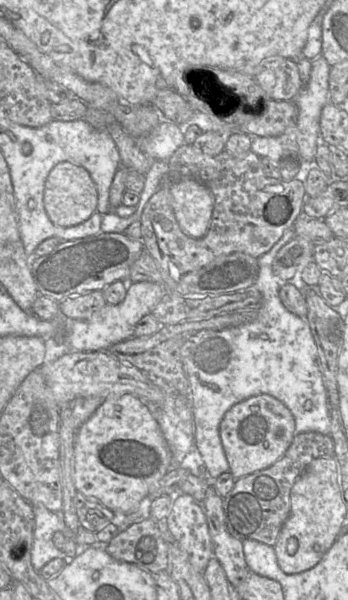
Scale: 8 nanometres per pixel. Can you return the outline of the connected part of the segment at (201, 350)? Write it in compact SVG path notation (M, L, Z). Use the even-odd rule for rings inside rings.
M293 226L285 230L283 236L281 239L265 254L261 255L257 258L258 261L258 275L257 279L253 286L255 289L257 289L262 294L262 304L261 307L258 309L258 316L255 320L253 320L250 323L236 326L236 327L230 327L223 330L201 330L195 335L191 336L181 347L180 349L180 357L182 360L183 368L185 371L185 374L189 380L190 384L190 396L189 400L191 401L191 408L194 416L194 431L195 431L195 449L201 454L201 459L203 460L204 466L206 468L206 473L208 475L208 480L214 481L216 478L218 478L220 475L222 475L225 472L229 472L229 464L225 455L225 451L221 442L220 438L220 424L221 421L225 415L225 413L235 404L248 399L252 396L260 395L260 394L268 394L276 399L280 400L282 403L284 403L287 408L291 411L294 420L295 420L295 433L305 433L305 432L318 432L324 435L331 435L331 418L330 418L330 412L329 412L329 401L328 401L328 395L326 388L323 384L323 378L322 373L320 371L319 361L318 361L318 355L317 355L317 347L314 341L314 338L312 336L312 333L310 331L309 325L306 321L306 318L300 318L299 316L289 312L282 304L280 298L279 298L279 290L281 286L285 283L291 283L291 282L285 282L282 281L278 276L276 276L273 273L272 269L272 263L277 255L278 251L287 243L289 243L294 237L295 232Z

